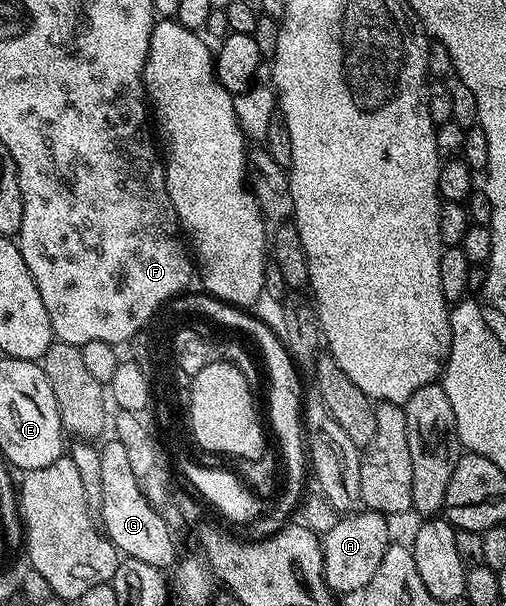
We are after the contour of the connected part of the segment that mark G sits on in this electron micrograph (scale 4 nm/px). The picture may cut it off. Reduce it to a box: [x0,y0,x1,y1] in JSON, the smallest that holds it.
[99,437,178,569]

